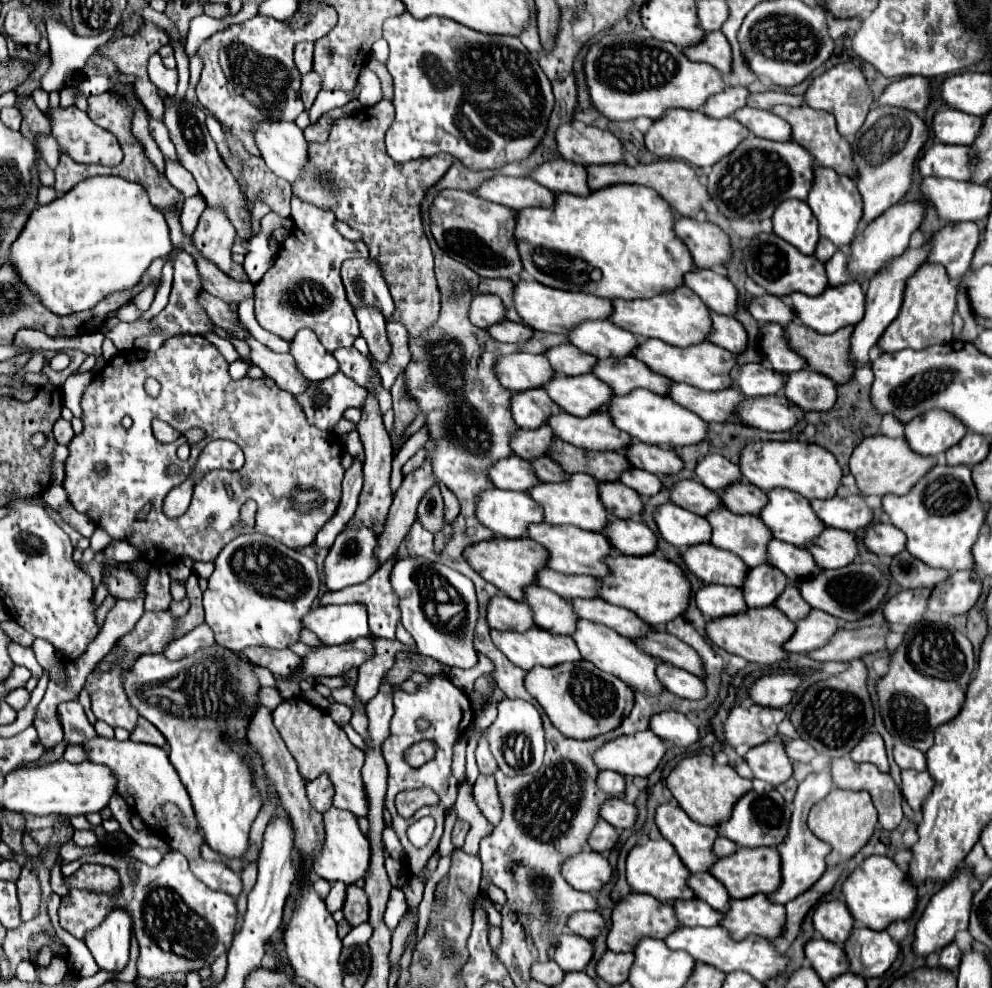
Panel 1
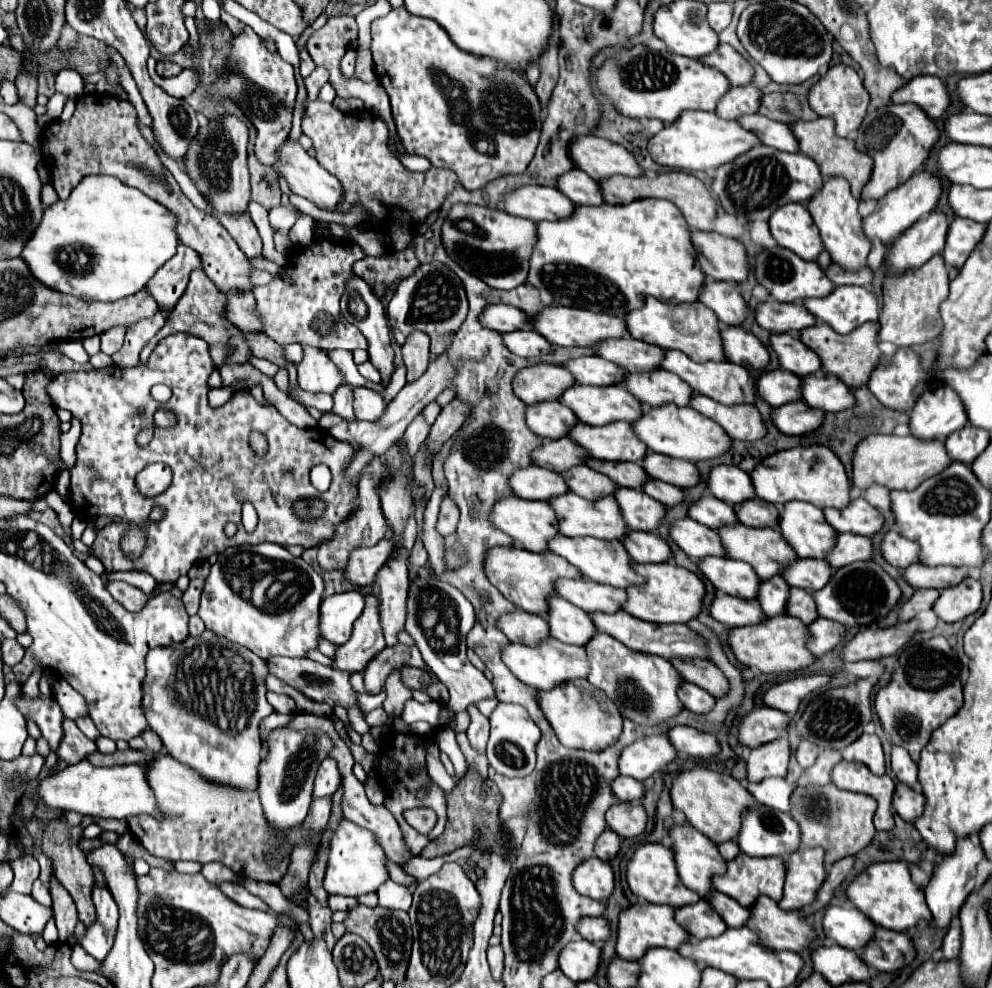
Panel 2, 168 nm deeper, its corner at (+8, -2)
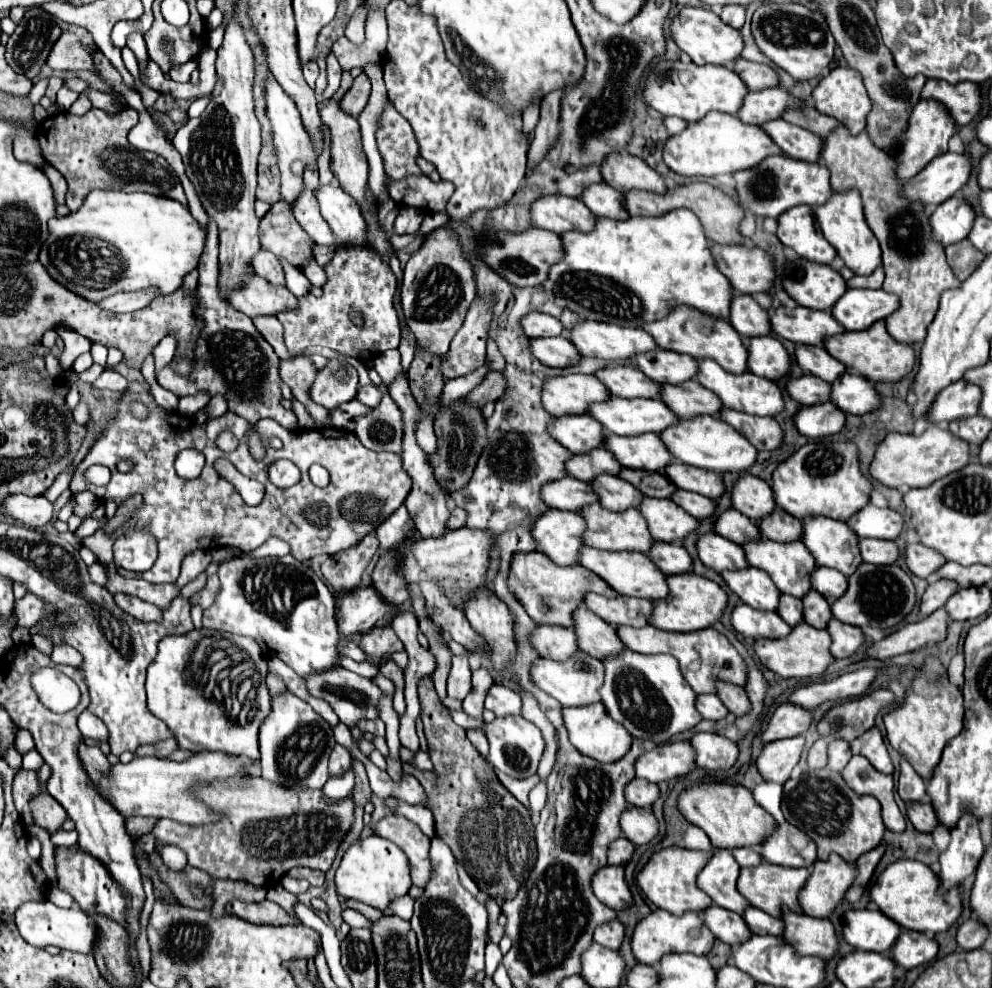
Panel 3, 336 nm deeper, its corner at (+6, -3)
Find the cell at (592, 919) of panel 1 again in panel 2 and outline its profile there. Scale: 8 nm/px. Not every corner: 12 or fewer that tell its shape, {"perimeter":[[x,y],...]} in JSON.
{"perimeter":[[583,918],[577,932],[595,944],[611,936],[605,918]]}

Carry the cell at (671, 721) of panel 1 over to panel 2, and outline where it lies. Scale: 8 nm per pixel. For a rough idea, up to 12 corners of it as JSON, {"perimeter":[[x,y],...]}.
{"perimeter":[[689,726],[671,728],[681,754],[707,758],[721,752],[713,734]]}

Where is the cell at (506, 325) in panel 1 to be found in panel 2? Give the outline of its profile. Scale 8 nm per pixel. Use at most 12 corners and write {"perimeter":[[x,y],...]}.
{"perimeter":[[535,330],[503,334],[505,346],[523,358],[553,350]]}

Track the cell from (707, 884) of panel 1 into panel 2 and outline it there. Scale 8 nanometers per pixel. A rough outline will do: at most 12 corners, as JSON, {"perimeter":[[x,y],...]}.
{"perimeter":[[715,892],[709,902],[729,928],[741,928],[751,918],[727,894]]}

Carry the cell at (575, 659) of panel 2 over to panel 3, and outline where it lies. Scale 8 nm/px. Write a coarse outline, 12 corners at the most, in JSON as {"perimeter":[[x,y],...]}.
{"perimeter":[[535,659],[531,679],[563,707],[599,701],[603,663]]}

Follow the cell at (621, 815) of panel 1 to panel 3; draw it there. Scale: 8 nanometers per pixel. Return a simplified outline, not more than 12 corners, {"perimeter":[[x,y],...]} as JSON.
{"perimeter":[[629,805],[623,835],[635,845],[649,843],[659,831],[653,811]]}

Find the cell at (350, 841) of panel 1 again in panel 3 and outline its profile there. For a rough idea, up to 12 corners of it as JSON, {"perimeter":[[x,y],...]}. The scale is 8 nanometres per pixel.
{"perimeter":[[371,835],[345,851],[339,895],[387,909],[413,883],[405,853]]}

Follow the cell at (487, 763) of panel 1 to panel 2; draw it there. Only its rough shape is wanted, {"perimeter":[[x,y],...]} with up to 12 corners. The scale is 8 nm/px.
{"perimeter":[[467,706],[471,724],[467,738],[471,746],[485,752],[489,738],[489,720],[477,710]]}

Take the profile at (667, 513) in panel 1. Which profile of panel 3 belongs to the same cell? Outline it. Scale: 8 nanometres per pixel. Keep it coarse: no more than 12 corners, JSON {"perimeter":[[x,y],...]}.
{"perimeter":[[717,535],[697,539],[701,563],[717,573],[747,567],[743,547]]}

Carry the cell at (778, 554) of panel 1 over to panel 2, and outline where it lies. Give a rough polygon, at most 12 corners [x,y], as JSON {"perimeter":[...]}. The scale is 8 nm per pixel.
{"perimeter":[[799,558],[783,570],[789,586],[815,592],[829,582],[827,560]]}

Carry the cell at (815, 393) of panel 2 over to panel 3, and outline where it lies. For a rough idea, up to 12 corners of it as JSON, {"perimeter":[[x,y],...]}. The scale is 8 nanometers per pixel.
{"perimeter":[[855,373],[831,383],[831,401],[843,413],[869,413],[881,403]]}

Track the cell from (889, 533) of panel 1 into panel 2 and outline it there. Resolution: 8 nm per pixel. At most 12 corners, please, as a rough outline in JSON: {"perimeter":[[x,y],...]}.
{"perimeter":[[895,530],[885,534],[881,550],[897,568],[919,562],[919,544]]}

